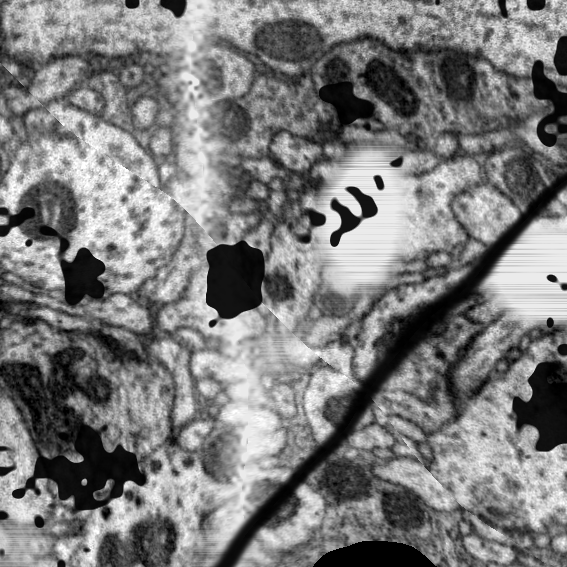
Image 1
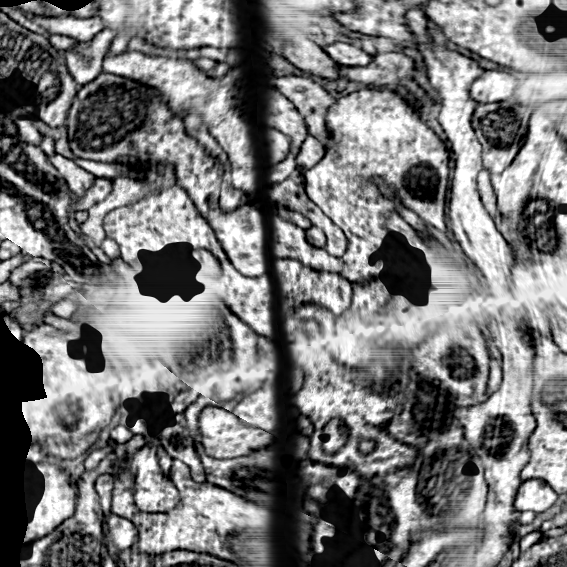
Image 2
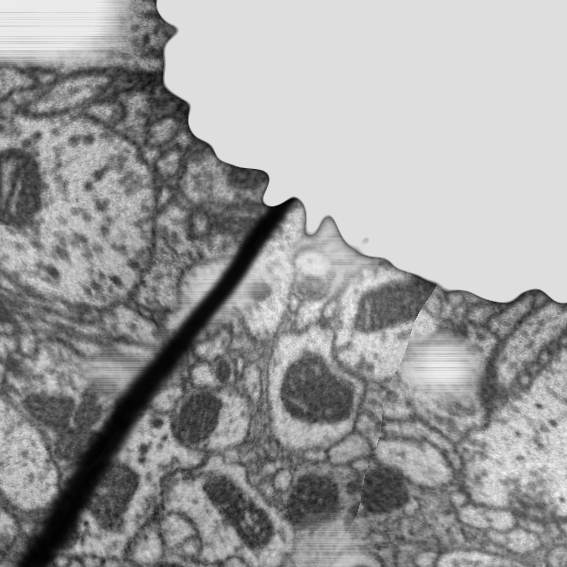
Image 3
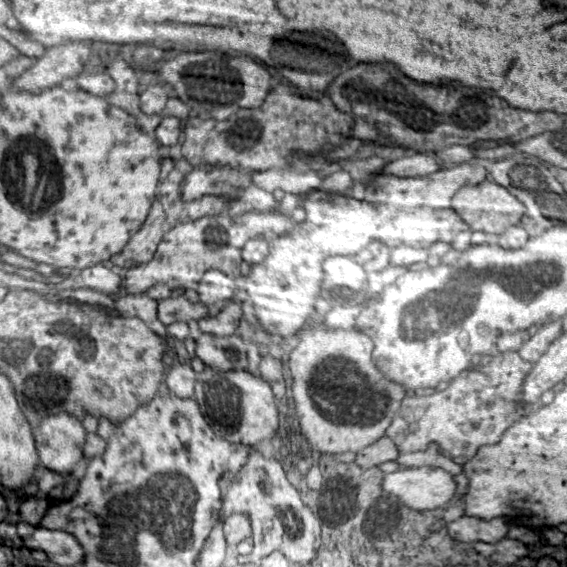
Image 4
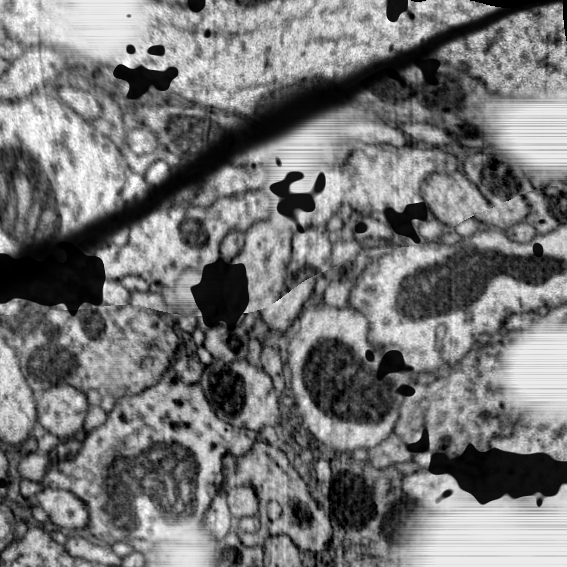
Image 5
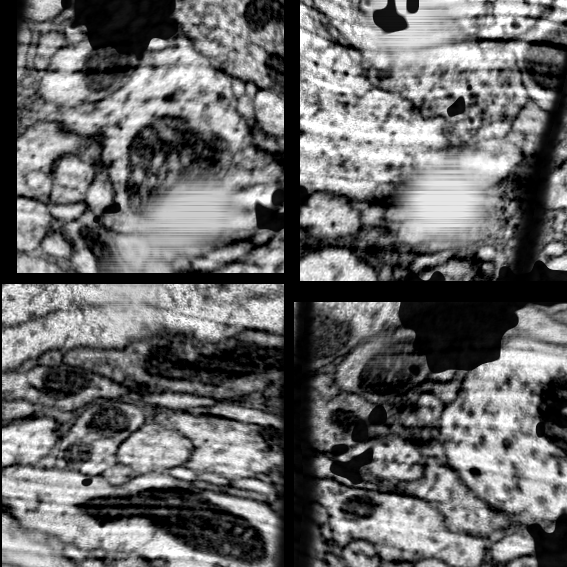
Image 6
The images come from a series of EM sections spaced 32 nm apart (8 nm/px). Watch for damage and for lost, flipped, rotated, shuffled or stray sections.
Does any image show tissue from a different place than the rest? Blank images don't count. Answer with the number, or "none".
2

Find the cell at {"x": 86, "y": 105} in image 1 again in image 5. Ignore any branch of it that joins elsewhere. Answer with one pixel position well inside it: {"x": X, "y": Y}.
{"x": 85, "y": 105}

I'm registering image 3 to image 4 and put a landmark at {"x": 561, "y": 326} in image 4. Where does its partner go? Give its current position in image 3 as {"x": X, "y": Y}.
{"x": 532, "y": 302}

